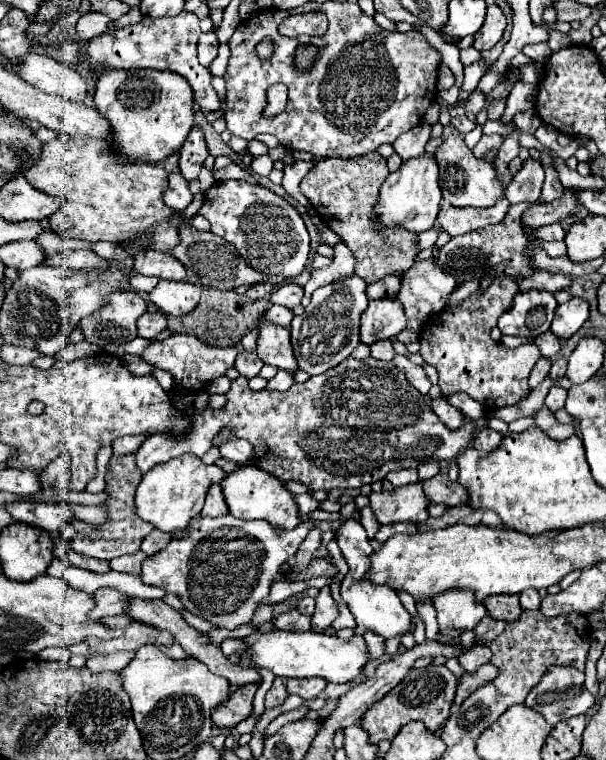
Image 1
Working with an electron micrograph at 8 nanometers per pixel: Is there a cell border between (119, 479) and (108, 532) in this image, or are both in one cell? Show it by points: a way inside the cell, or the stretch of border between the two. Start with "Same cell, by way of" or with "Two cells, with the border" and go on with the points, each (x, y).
Same cell, by way of (129, 507), (126, 524)

